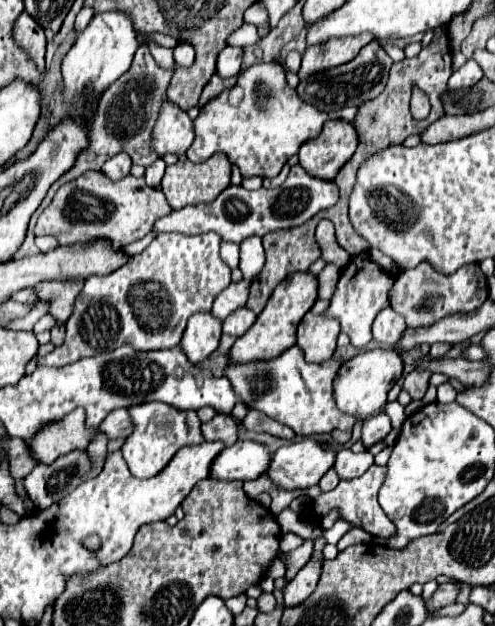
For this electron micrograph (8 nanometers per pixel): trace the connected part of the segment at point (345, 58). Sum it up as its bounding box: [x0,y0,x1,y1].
[297,34,371,80]

